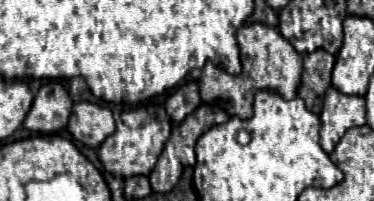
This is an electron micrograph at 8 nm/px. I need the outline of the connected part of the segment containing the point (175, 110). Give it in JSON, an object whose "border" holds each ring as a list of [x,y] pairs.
{"border":[[[186,82],[166,98],[166,112],[174,124],[180,124],[194,108],[200,106],[200,102],[198,84]]]}

